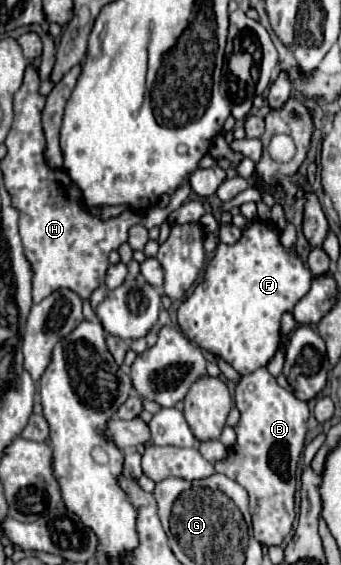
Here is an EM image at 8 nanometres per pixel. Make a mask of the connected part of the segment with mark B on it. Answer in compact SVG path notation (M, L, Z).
M266 367L240 377L234 401L240 409L240 421L234 427L236 443L228 447L228 455L216 461L214 467L216 473L228 475L248 491L256 541L268 547L280 545L296 519L296 465L308 431L308 405L282 389Z

